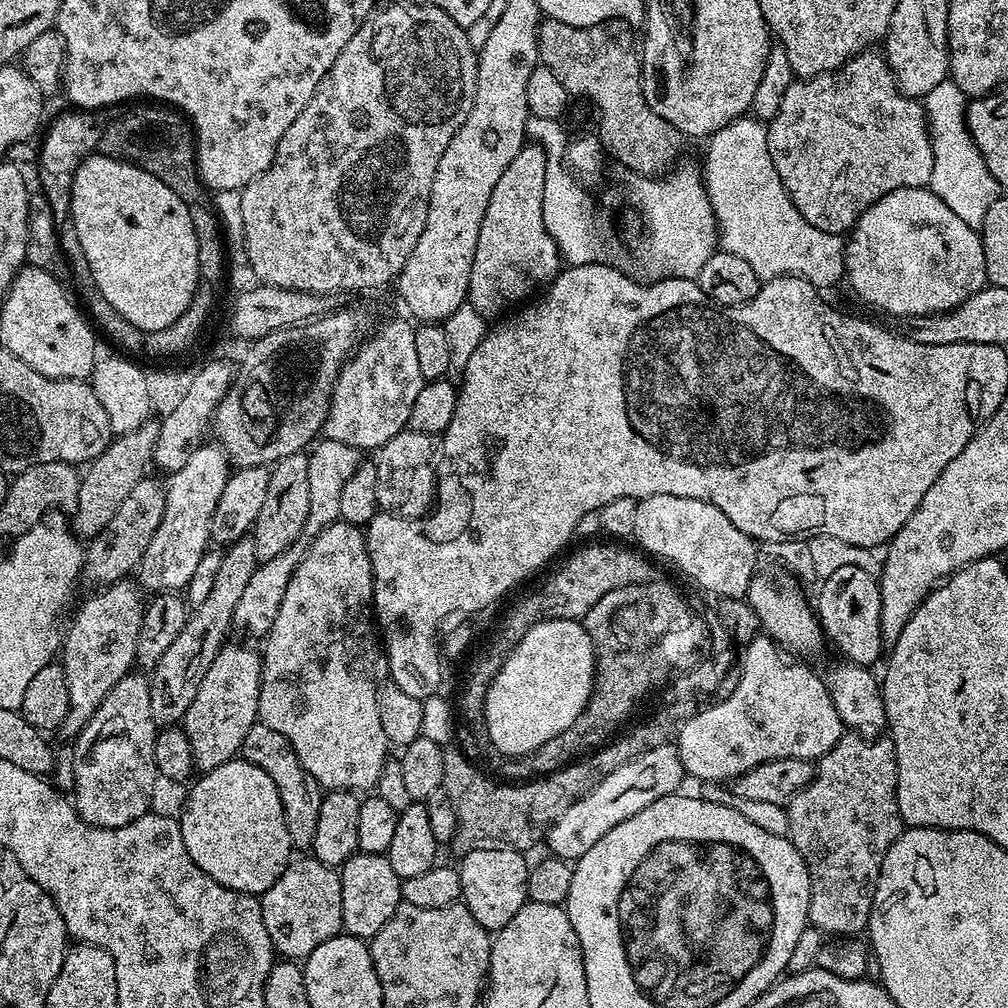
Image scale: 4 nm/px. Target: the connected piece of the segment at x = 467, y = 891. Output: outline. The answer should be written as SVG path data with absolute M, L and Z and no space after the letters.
M489 846L475 848L472 852L463 853L462 862L459 861L462 890L460 895L463 903L467 904L470 914L489 933L499 932L518 910L522 910L528 899L528 870L529 861L524 861L525 853L515 848L503 846Z

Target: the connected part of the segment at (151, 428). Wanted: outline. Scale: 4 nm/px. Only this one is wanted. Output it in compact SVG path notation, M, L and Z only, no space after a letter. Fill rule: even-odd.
M149 418L138 430L130 430L124 436L116 436L111 444L102 450L93 460L87 461L80 478L78 502L71 517L70 527L77 537L93 538L107 526L117 513L118 508L133 490L139 480L145 479L147 468L152 464L152 451L158 442L160 425L155 419Z

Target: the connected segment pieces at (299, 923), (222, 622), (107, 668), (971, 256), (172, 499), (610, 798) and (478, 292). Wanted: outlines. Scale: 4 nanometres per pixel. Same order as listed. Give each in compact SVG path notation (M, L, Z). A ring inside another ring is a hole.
M293 859L283 874L259 897L273 947L284 958L306 958L330 938L341 935L344 927L340 873L321 860ZM300 956L300 957L296 957Z
M250 534L236 540L223 551L222 563L218 566L217 577L214 578L209 596L193 607L181 633L174 638L173 645L166 648L165 654L162 654L162 658L151 669L150 708L157 727L173 727L183 721L186 710L198 694L198 687L202 684L206 670L227 641L226 634L232 628L234 610L237 609L238 601L259 563L257 546Z
M125 578L93 591L80 604L72 625L62 636L62 667L66 674L68 713L62 732L69 738L79 736L86 722L98 710L109 690L136 664L138 634L144 621L146 604L140 601L141 589Z
M927 187L922 188L898 188L893 192L878 198L870 207L868 207L861 216L856 219L856 224L847 233L846 243L844 246L844 276L846 284L853 288L862 299L868 304L873 304L876 308L881 308L884 312L889 312L895 318L907 318L910 316L931 316L934 312L949 312L975 292L985 287L986 284L986 266L984 265L984 247L980 241L980 233L977 229L966 226L942 198L935 196Z
M209 442L196 448L182 469L170 477L166 486L162 522L150 538L138 565L139 585L152 594L163 591L181 591L188 585L195 567L207 551L211 537L211 523L222 489L230 475L230 461L223 448Z
M671 743L646 750L606 774L587 794L568 805L562 815L548 827L547 851L569 862L579 860L598 838L618 826L618 822L626 822L626 818L638 814L638 810L658 802L664 796L673 795L683 780L686 780L686 773L680 761L680 753Z
M536 142L525 143L514 162L510 162L510 166L502 170L502 178L498 178L498 186L494 186L494 194L490 194L490 206L486 206L486 214L482 218L468 287L467 303L475 308L479 316L491 318L502 315L507 304L516 304L519 300L526 299L531 292L539 293L562 271L560 247L554 242L554 238L550 238L546 222L542 218L542 190L546 186L546 166L550 156L540 147Z

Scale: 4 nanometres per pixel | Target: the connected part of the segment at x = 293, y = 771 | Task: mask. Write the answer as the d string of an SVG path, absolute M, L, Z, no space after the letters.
M259 722L252 724L246 730L246 738L242 738L239 755L246 762L266 770L282 798L282 810L286 818L286 830L292 839L293 849L311 849L314 842L314 832L318 830L318 810L322 806L325 793L318 781L313 778L298 762L298 754L294 754L294 746L286 738L286 734L278 734L278 730Z

